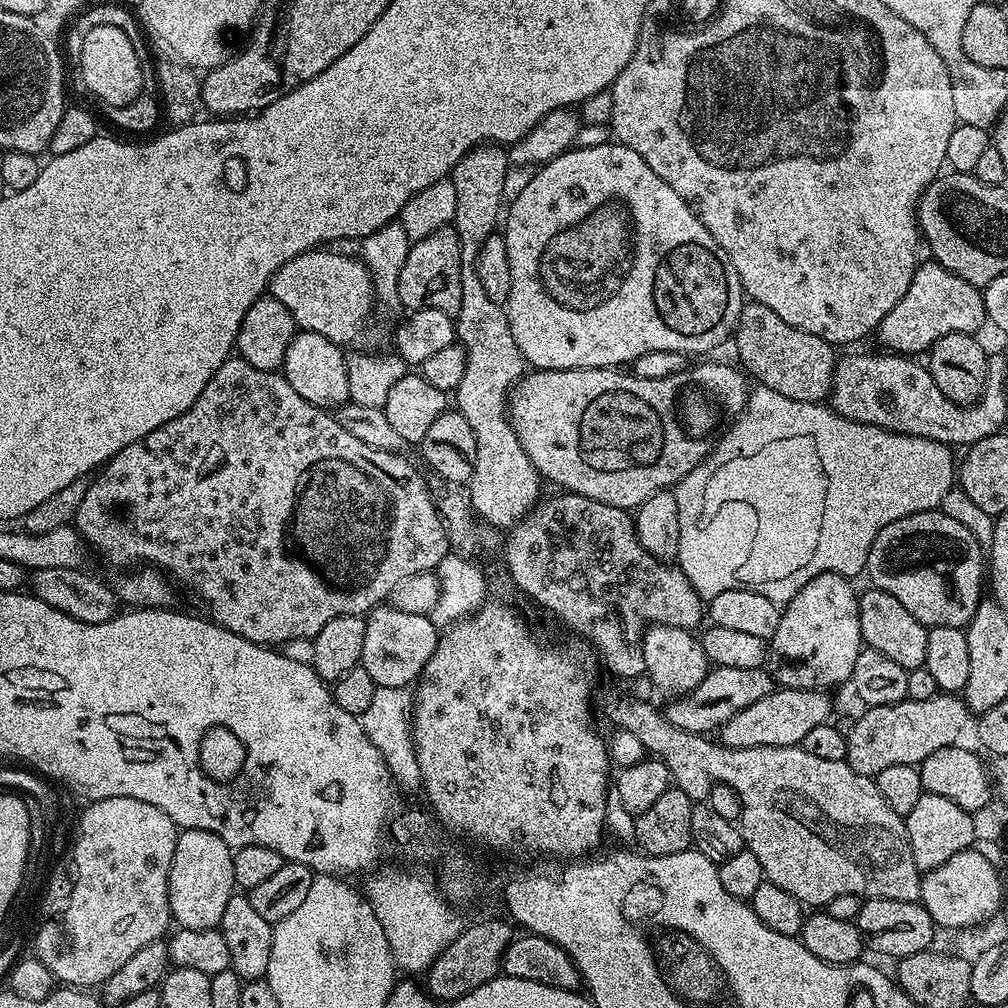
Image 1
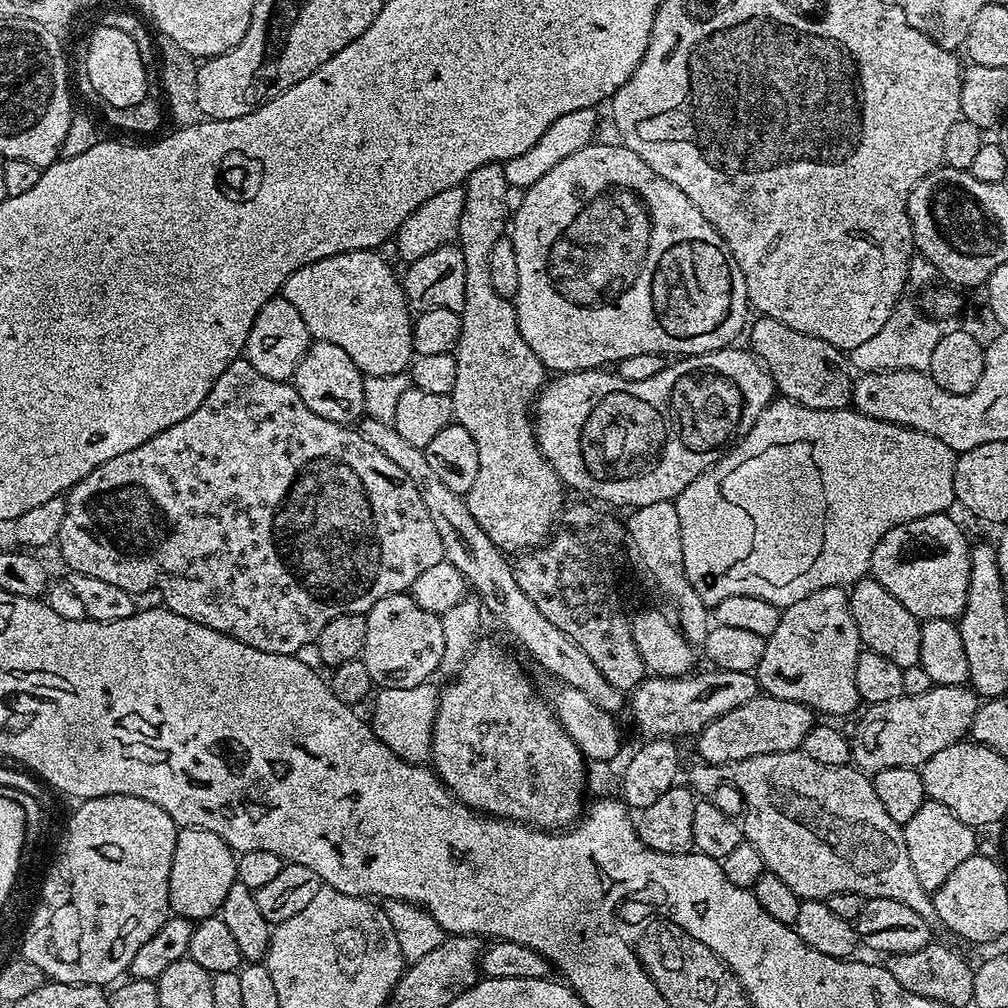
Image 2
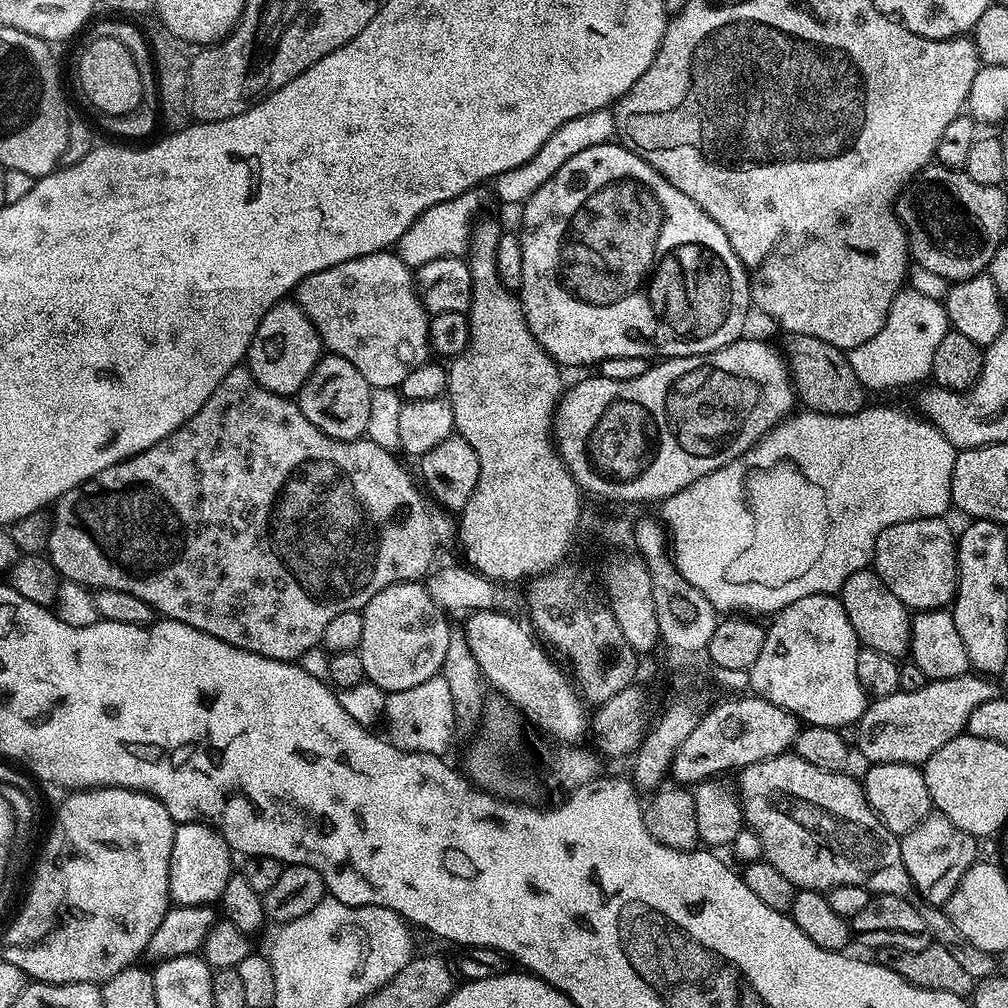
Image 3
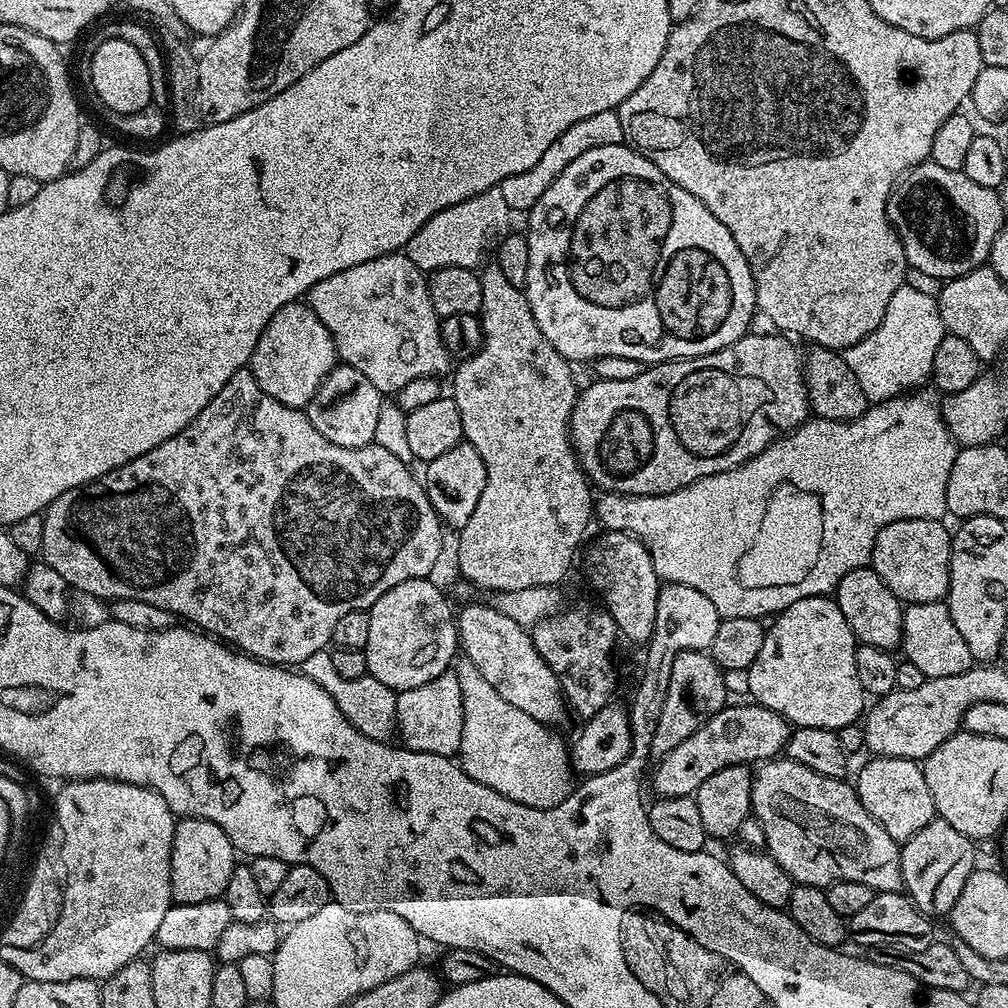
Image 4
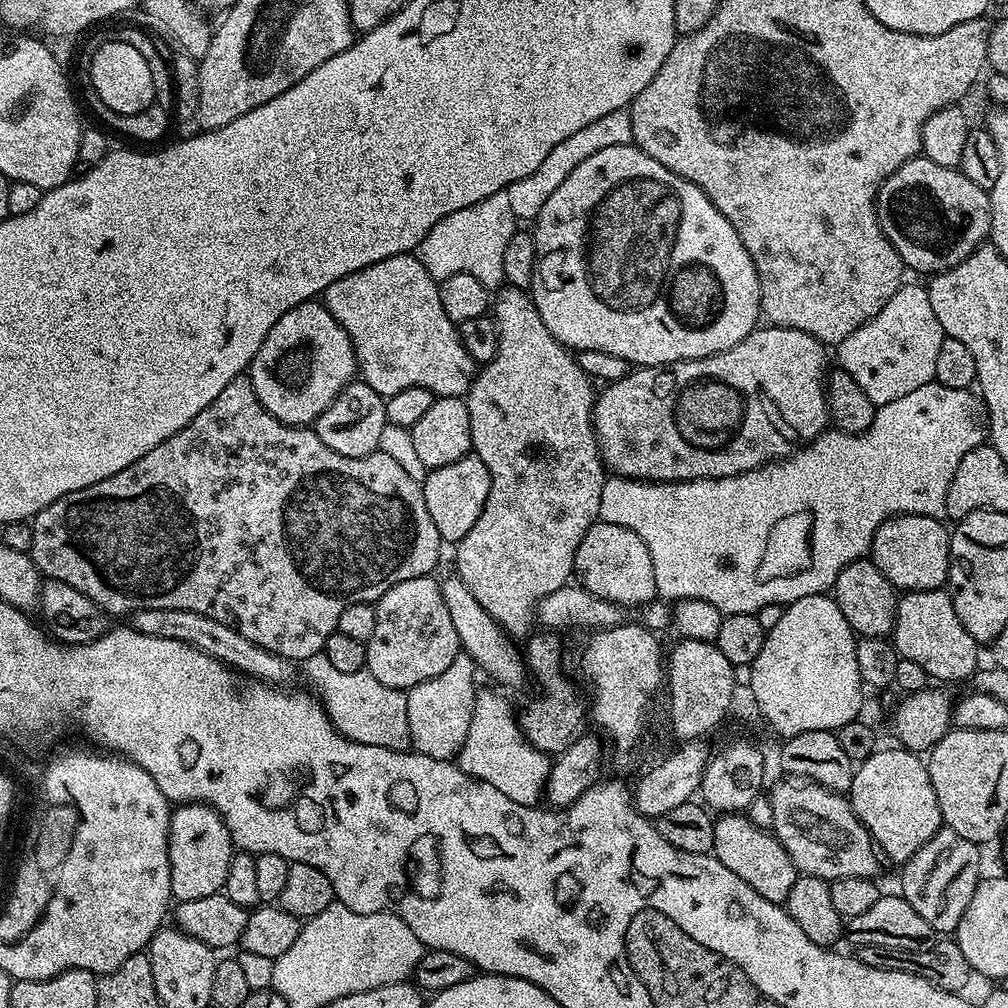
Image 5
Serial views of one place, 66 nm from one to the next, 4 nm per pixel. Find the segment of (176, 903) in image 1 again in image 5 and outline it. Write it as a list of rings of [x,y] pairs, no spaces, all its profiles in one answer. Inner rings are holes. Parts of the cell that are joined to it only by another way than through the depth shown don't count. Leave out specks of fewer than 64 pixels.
[[[181,804],[171,809],[172,817],[168,823],[168,857],[170,858],[170,886],[172,895],[177,901],[189,900],[190,898],[206,898],[206,894],[214,894],[223,889],[226,882],[226,870],[230,870],[230,862],[234,855],[234,845],[222,818],[208,804]]]

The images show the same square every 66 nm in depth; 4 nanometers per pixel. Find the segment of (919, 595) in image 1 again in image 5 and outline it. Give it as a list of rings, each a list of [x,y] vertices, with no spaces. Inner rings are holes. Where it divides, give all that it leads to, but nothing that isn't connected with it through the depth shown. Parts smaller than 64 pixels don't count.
[[[894,516],[884,521],[882,526],[872,535],[872,551],[870,559],[884,577],[892,583],[892,587],[904,592],[918,590],[934,590],[944,588],[948,582],[948,563],[950,562],[949,529],[944,529],[945,521],[935,516]]]

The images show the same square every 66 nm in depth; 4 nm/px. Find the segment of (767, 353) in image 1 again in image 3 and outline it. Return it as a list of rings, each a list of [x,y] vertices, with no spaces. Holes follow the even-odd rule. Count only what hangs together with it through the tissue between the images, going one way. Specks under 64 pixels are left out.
[[[809,336],[787,337],[788,341],[782,348],[782,356],[786,361],[788,375],[794,389],[794,396],[800,400],[810,412],[821,412],[831,416],[849,416],[865,407],[866,389],[858,382],[858,374],[841,349],[830,346],[830,342],[822,342],[822,338]]]

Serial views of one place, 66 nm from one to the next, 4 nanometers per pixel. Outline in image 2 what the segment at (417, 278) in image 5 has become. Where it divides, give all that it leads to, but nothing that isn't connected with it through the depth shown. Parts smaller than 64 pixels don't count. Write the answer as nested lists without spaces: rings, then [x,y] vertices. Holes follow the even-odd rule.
[[[363,248],[304,264],[286,278],[282,289],[286,302],[306,322],[309,337],[342,347],[365,377],[403,373],[414,355],[414,316],[404,296],[404,285],[380,254]]]

